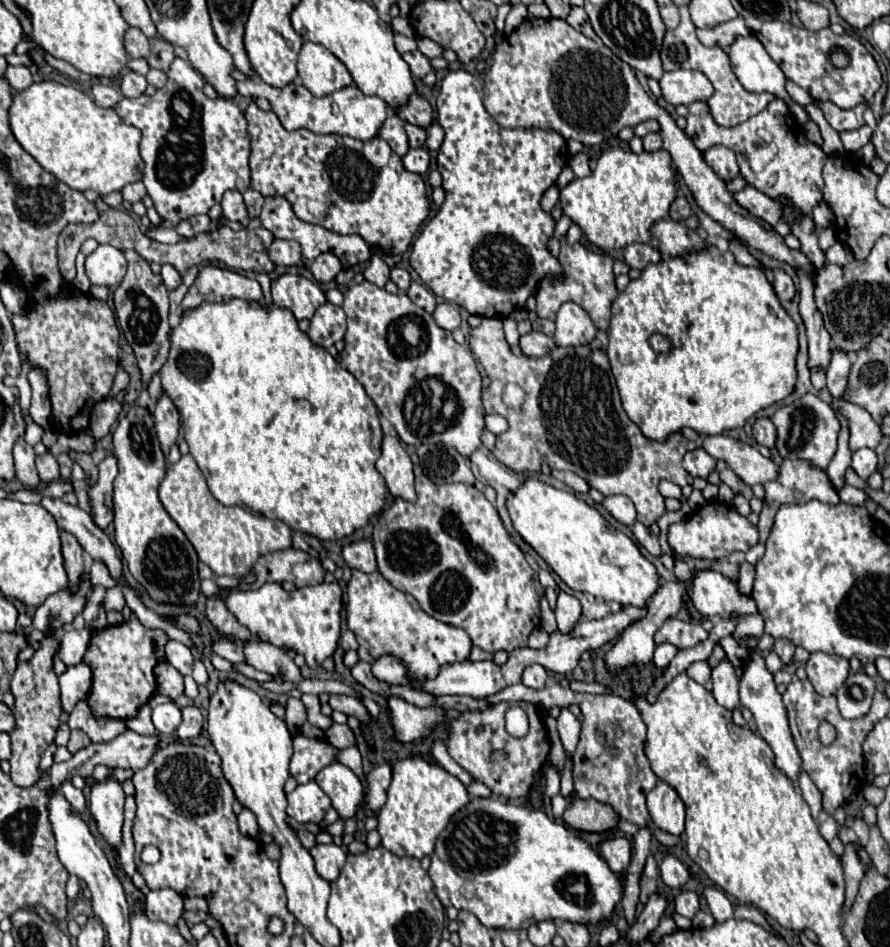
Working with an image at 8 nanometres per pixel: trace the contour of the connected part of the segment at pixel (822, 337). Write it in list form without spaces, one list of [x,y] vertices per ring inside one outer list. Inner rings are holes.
[[[798,272],[798,278],[800,278],[800,316],[804,320],[806,336],[808,336],[808,368],[810,370],[812,368],[826,370],[828,368],[828,360],[832,360],[832,342],[830,342],[828,332],[824,330],[822,316],[816,310],[816,304],[814,304],[814,284],[812,284],[810,276],[806,272]]]

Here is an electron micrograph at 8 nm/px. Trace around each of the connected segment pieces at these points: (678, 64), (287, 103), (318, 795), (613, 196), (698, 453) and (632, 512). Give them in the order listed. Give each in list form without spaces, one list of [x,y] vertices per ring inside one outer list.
[[[680,6],[680,26],[674,30],[668,30],[664,36],[664,44],[662,44],[662,64],[664,70],[678,70],[678,68],[690,68],[690,70],[700,70],[706,74],[706,78],[714,84],[714,96],[708,100],[712,118],[716,120],[716,124],[724,126],[724,128],[732,128],[736,124],[746,122],[748,118],[756,116],[758,112],[762,112],[772,100],[774,96],[768,92],[762,94],[752,94],[748,90],[742,88],[742,84],[738,82],[738,78],[732,72],[730,66],[730,58],[722,48],[708,48],[704,46],[698,38],[696,38],[696,26],[692,24],[692,18],[688,14],[686,6]]]
[[[252,78],[252,80],[238,82],[238,92],[242,96],[252,96],[252,98],[264,96],[270,102],[272,112],[280,118],[280,122],[286,130],[306,128],[314,134],[340,134],[340,136],[350,136],[350,138],[362,140],[362,142],[376,138],[380,124],[384,124],[384,120],[390,114],[390,108],[382,98],[366,96],[356,86],[346,86],[328,96],[314,98],[302,84],[292,82],[284,88],[274,88],[274,86],[264,84],[260,78]]]
[[[310,780],[308,784],[298,784],[298,788],[292,794],[288,794],[286,814],[294,818],[298,824],[310,824],[310,822],[320,824],[328,808],[330,798],[316,784],[316,780]]]
[[[610,148],[598,158],[598,166],[590,176],[572,180],[560,190],[560,206],[572,222],[580,224],[586,238],[602,250],[624,248],[626,244],[656,244],[652,224],[666,218],[676,200],[676,178],[672,156],[660,148],[656,152],[626,152]]]
[[[696,448],[684,456],[682,466],[692,478],[708,478],[716,470],[716,460],[704,448]]]
[[[606,496],[604,498],[604,508],[622,524],[632,526],[636,522],[636,508],[632,504],[632,500],[628,500],[628,496]]]

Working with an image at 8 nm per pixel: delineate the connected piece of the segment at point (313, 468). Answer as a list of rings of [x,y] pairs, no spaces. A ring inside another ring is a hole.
[[[230,300],[222,304],[202,304],[192,312],[184,312],[180,324],[170,334],[170,356],[168,362],[160,370],[162,374],[162,388],[172,398],[180,412],[180,422],[184,428],[184,438],[190,446],[190,454],[194,456],[196,464],[204,472],[208,480],[208,488],[218,502],[224,506],[242,506],[254,510],[266,518],[278,518],[284,524],[290,524],[290,530],[298,530],[302,534],[316,536],[318,540],[342,540],[356,530],[364,528],[374,514],[384,508],[386,500],[386,482],[376,470],[376,452],[372,448],[372,428],[370,422],[378,416],[378,408],[372,398],[366,394],[364,386],[346,370],[342,368],[328,350],[314,346],[310,338],[298,328],[296,318],[286,308],[262,308],[248,304],[244,300]]]

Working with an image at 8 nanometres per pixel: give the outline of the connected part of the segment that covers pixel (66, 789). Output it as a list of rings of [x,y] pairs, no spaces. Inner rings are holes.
[[[64,782],[60,786],[60,792],[64,794],[64,798],[72,804],[72,808],[76,808],[76,812],[80,812],[80,816],[86,818],[86,798],[82,794],[82,790],[74,788],[70,782]]]

